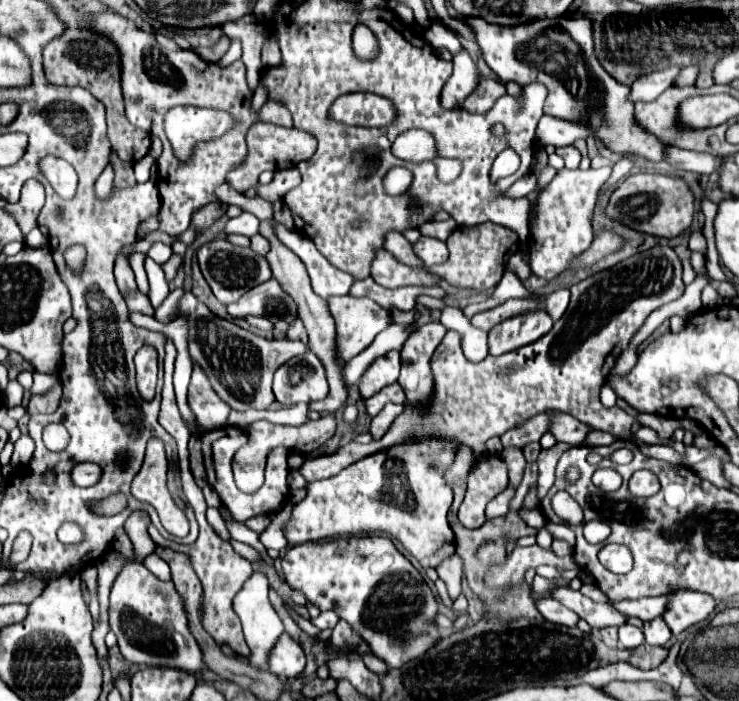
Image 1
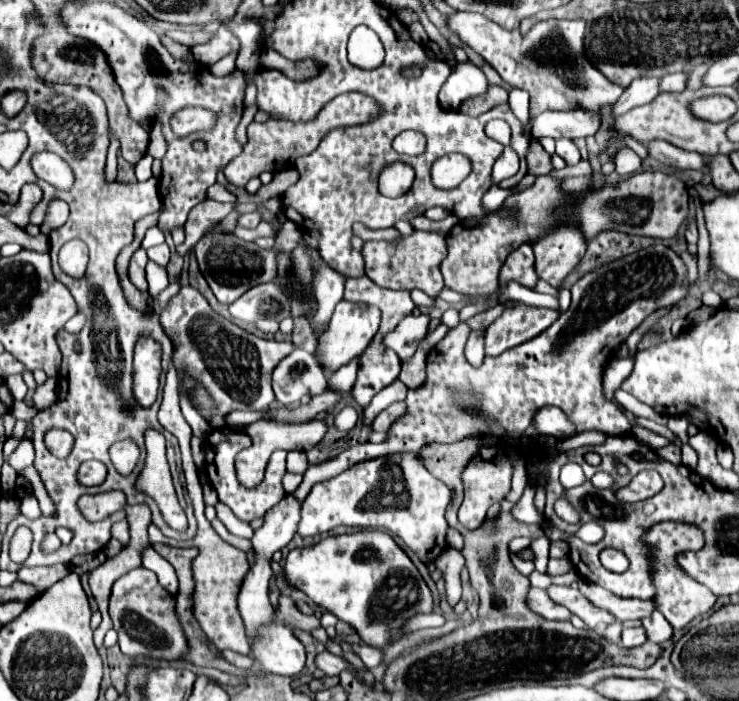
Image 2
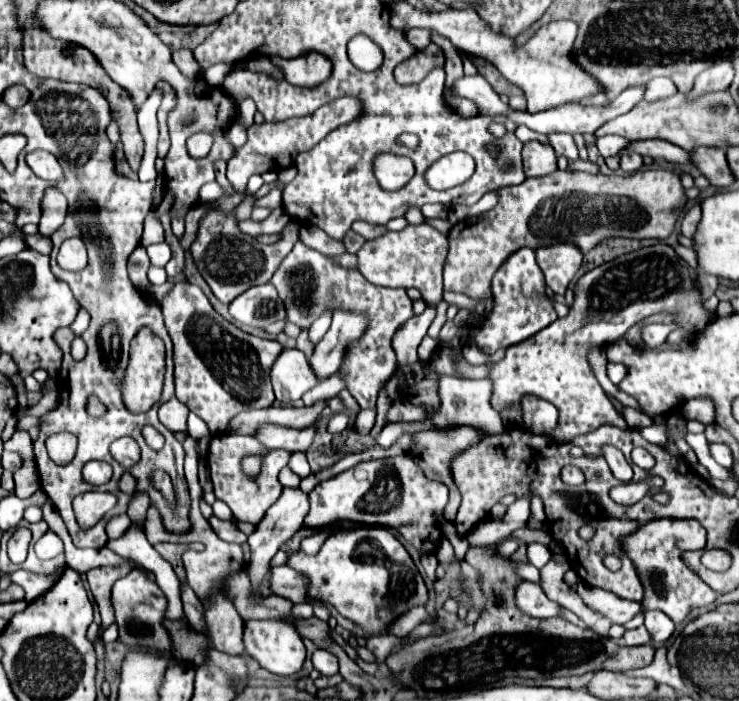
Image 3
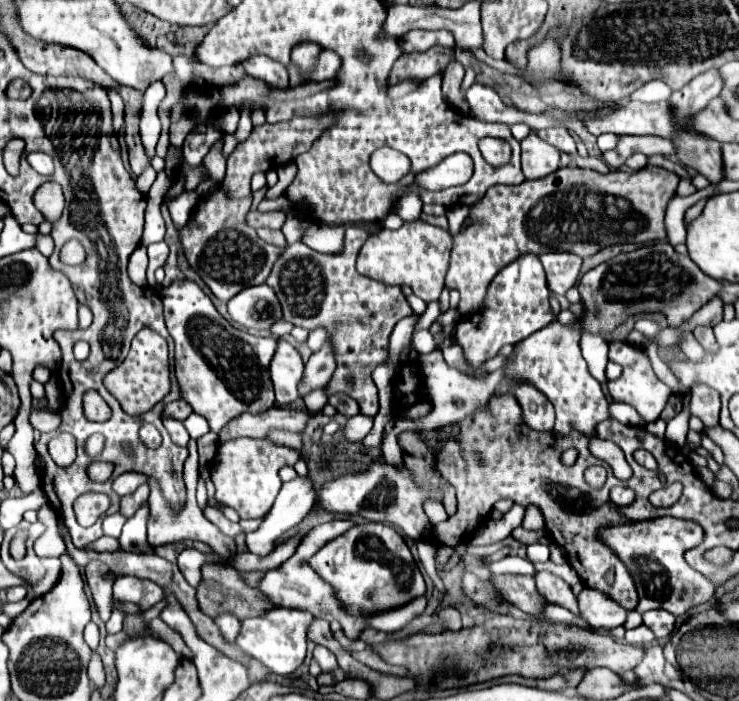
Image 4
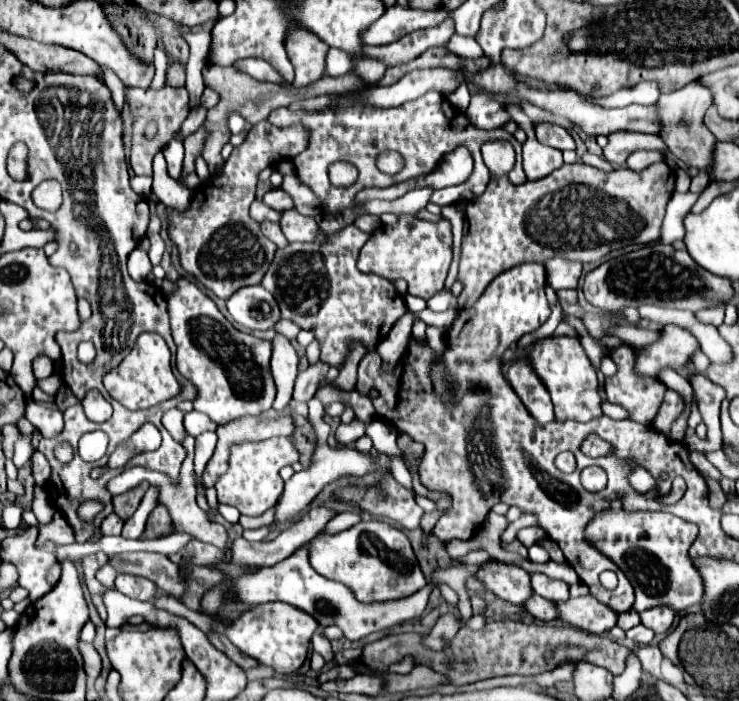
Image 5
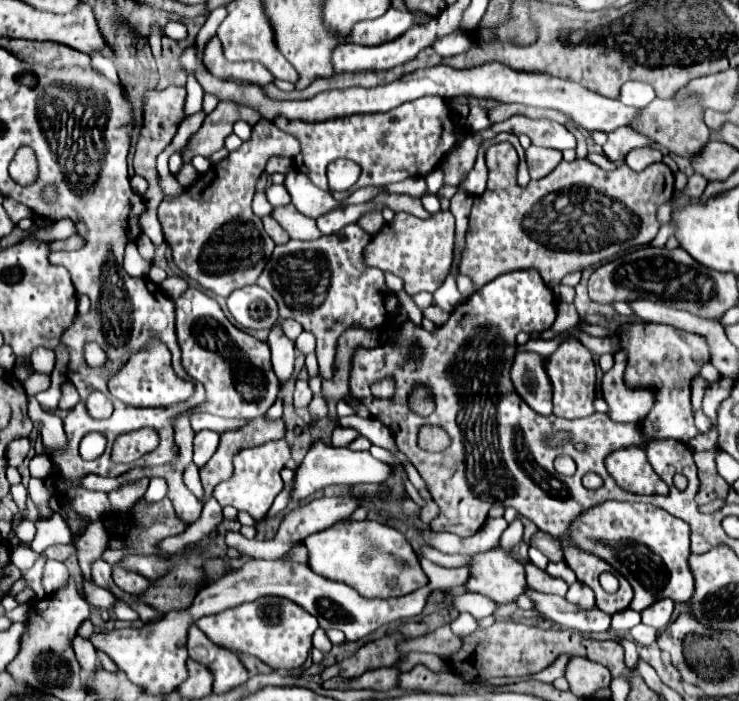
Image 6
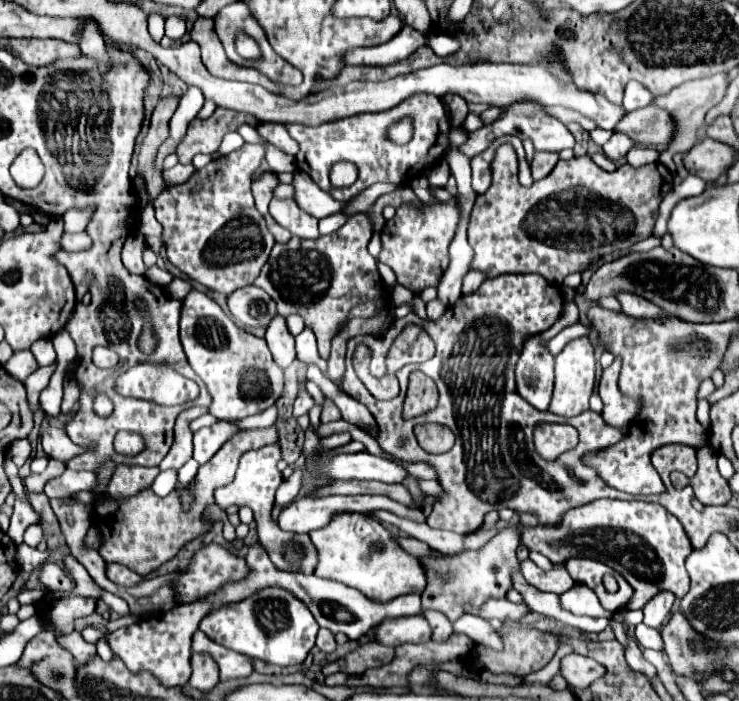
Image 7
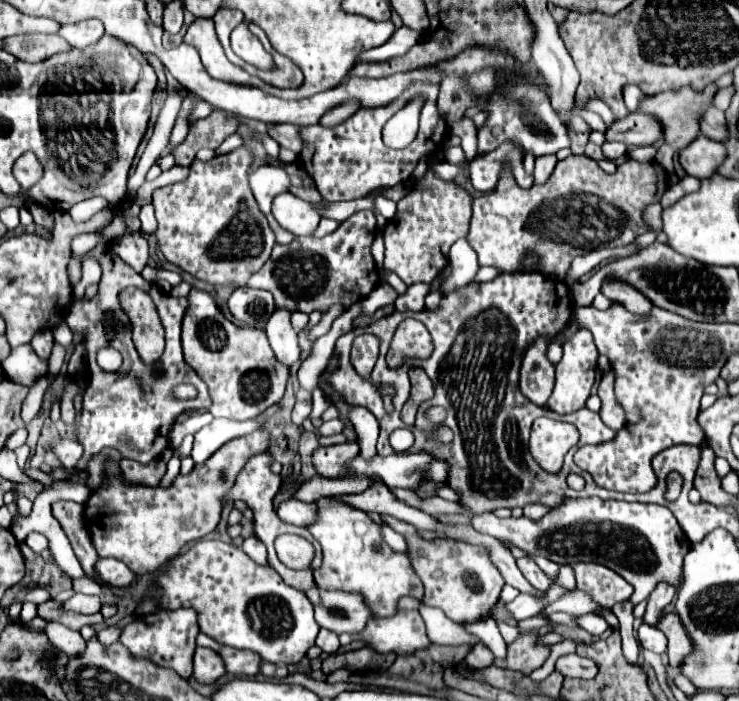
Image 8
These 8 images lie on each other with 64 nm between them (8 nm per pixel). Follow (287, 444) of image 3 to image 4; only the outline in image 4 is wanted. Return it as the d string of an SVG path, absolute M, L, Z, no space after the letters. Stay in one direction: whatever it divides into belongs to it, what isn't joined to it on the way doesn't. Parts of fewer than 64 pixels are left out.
M272 430L268 438L270 438L272 442L276 442L276 444L282 444L282 446L290 446L290 448L296 448L296 450L302 448L302 434L292 434L292 432L278 432L278 430Z

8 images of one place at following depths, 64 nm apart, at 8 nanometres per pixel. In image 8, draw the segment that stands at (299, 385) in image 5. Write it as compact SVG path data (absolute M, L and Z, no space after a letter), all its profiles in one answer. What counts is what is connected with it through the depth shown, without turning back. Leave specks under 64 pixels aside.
M298 402L296 406L294 406L294 410L292 410L292 422L296 424L296 426L300 426L308 416L310 416L310 412L312 412L312 406L310 404L306 404L306 402Z

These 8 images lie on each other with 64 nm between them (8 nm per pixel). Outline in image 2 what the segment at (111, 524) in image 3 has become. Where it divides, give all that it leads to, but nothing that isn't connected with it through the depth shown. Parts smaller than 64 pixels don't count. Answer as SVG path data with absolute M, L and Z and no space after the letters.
M126 518L120 520L120 522L116 522L116 524L112 526L112 538L118 538L120 542L128 544L128 540L130 540L130 530L128 530L128 520L126 520Z

